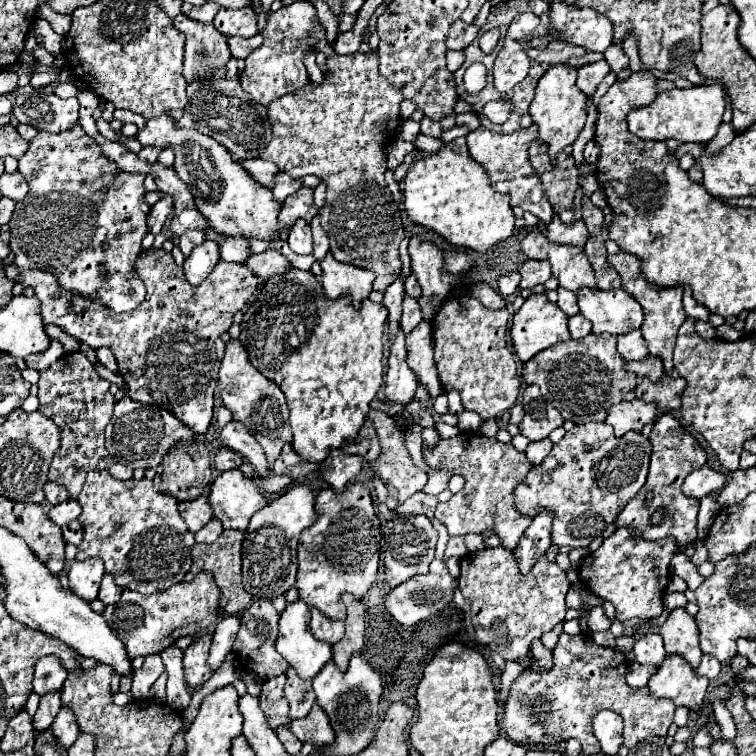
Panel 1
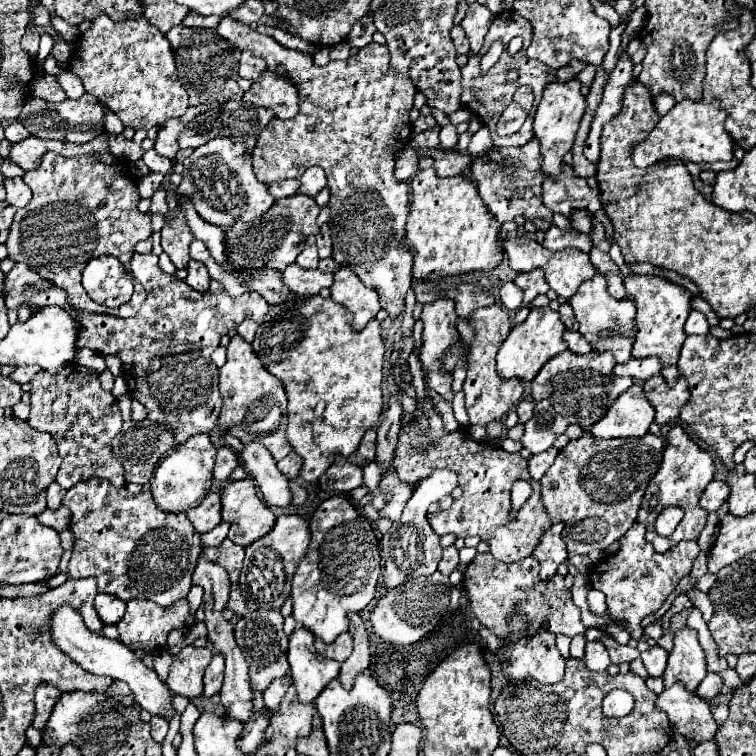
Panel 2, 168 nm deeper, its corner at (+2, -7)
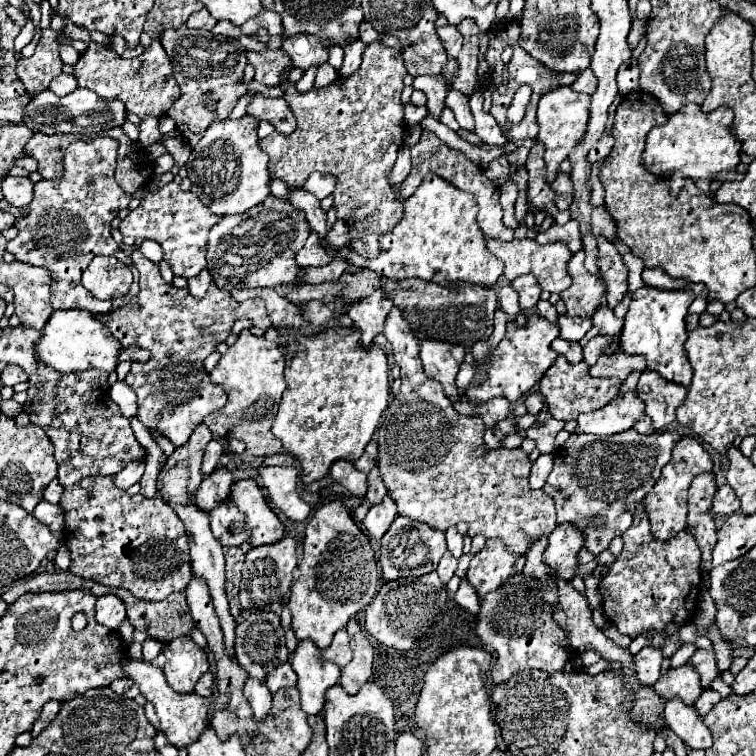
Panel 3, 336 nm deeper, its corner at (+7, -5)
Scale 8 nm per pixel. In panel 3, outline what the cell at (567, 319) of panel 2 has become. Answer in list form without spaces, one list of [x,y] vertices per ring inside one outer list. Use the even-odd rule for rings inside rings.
[[[561,315],[559,317],[559,327],[561,327],[561,337],[567,341],[581,341],[583,335],[591,329],[591,319],[589,317],[569,317]]]

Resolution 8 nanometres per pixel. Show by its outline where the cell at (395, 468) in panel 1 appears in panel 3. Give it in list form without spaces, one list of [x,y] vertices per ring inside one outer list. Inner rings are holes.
[[[385,495],[383,503],[369,509],[369,513],[361,525],[371,539],[379,541],[385,535],[385,531],[389,529],[389,525],[395,521],[395,517],[397,517],[397,509],[393,505],[393,499],[389,495]]]

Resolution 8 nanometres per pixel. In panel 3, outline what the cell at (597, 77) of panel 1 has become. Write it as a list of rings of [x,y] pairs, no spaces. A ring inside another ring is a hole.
[[[585,69],[585,71],[579,73],[577,81],[575,81],[571,87],[573,87],[575,91],[579,91],[579,93],[591,95],[593,89],[597,89],[597,77],[595,77],[595,73],[593,73],[591,69]]]

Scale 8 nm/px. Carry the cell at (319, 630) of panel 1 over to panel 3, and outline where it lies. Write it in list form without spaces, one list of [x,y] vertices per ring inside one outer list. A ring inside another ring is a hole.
[[[345,629],[335,633],[333,643],[327,649],[323,649],[323,657],[329,661],[335,661],[339,667],[345,667],[351,661],[353,653],[349,649],[349,635]]]

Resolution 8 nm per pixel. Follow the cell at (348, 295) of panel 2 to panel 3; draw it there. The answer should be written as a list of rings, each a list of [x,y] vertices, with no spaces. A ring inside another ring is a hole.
[[[381,289],[373,291],[373,295],[365,297],[365,301],[359,301],[351,307],[347,307],[347,315],[353,319],[355,327],[361,331],[361,343],[365,347],[373,345],[373,339],[383,333],[385,319],[391,311],[391,301],[381,293]]]

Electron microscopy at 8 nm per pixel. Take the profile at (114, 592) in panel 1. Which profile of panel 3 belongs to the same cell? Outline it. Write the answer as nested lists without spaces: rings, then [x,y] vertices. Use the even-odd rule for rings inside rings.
[[[105,595],[97,599],[97,621],[109,629],[117,629],[125,621],[125,605],[117,595]]]

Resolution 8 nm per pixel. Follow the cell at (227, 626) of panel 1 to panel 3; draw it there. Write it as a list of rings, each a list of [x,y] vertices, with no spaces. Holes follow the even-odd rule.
[[[211,671],[205,673],[205,675],[197,681],[197,685],[195,685],[195,693],[201,695],[201,697],[211,697],[211,695],[215,693],[215,677],[213,677]]]

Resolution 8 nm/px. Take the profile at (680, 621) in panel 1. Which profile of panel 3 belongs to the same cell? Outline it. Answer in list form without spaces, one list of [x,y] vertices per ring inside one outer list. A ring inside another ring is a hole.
[[[689,665],[669,669],[653,685],[653,689],[659,697],[663,697],[667,701],[673,697],[679,697],[685,705],[695,705],[695,701],[699,699],[701,691],[703,691],[701,683],[697,681],[697,673],[693,673],[693,669],[689,669]]]

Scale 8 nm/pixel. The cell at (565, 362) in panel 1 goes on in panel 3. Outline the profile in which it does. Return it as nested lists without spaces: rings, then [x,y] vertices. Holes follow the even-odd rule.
[[[557,357],[557,361],[547,369],[545,377],[539,383],[539,391],[545,397],[547,409],[555,419],[561,419],[561,421],[577,419],[579,413],[597,411],[619,395],[621,381],[617,377],[593,379],[593,377],[587,375],[587,369],[589,369],[589,365],[585,365],[583,361],[577,363],[577,365],[569,365],[563,357]]]

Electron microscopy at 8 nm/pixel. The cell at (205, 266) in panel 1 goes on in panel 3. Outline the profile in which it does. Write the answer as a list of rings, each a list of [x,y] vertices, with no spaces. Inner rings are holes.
[[[203,269],[197,277],[189,279],[189,291],[191,291],[191,295],[197,297],[197,299],[205,297],[209,285],[211,285],[211,277],[209,277],[209,271],[207,271],[207,269]]]

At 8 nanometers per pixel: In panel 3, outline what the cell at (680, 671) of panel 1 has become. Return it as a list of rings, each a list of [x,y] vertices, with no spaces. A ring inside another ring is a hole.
[[[681,699],[667,701],[665,705],[665,721],[667,725],[685,741],[689,749],[709,749],[713,745],[711,733],[703,723],[703,717],[695,711],[695,707],[687,707]]]

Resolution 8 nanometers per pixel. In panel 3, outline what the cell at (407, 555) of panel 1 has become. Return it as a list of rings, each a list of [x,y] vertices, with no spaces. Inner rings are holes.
[[[397,517],[379,545],[381,545],[379,563],[385,581],[393,581],[401,577],[421,577],[425,573],[431,573],[437,569],[439,559],[447,551],[445,535],[441,531],[435,531],[429,525],[421,525],[417,521],[409,521],[407,517]]]

